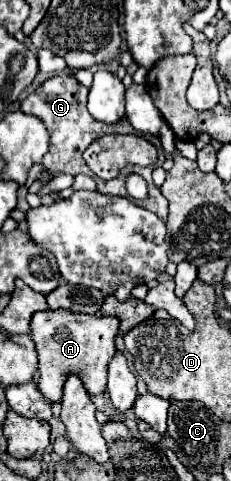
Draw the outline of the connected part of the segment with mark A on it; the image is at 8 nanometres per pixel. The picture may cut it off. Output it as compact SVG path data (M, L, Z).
M66 309L40 311L40 313L32 315L30 327L32 327L30 337L32 337L32 341L36 345L36 351L38 351L38 373L40 373L40 379L38 379L36 387L40 389L40 393L48 401L60 401L62 399L62 385L64 385L64 381L66 381L68 375L78 375L90 395L104 393L108 363L110 363L110 359L116 353L116 347L114 347L114 337L118 333L118 321L116 321L116 317L80 315L80 313L70 313Z

